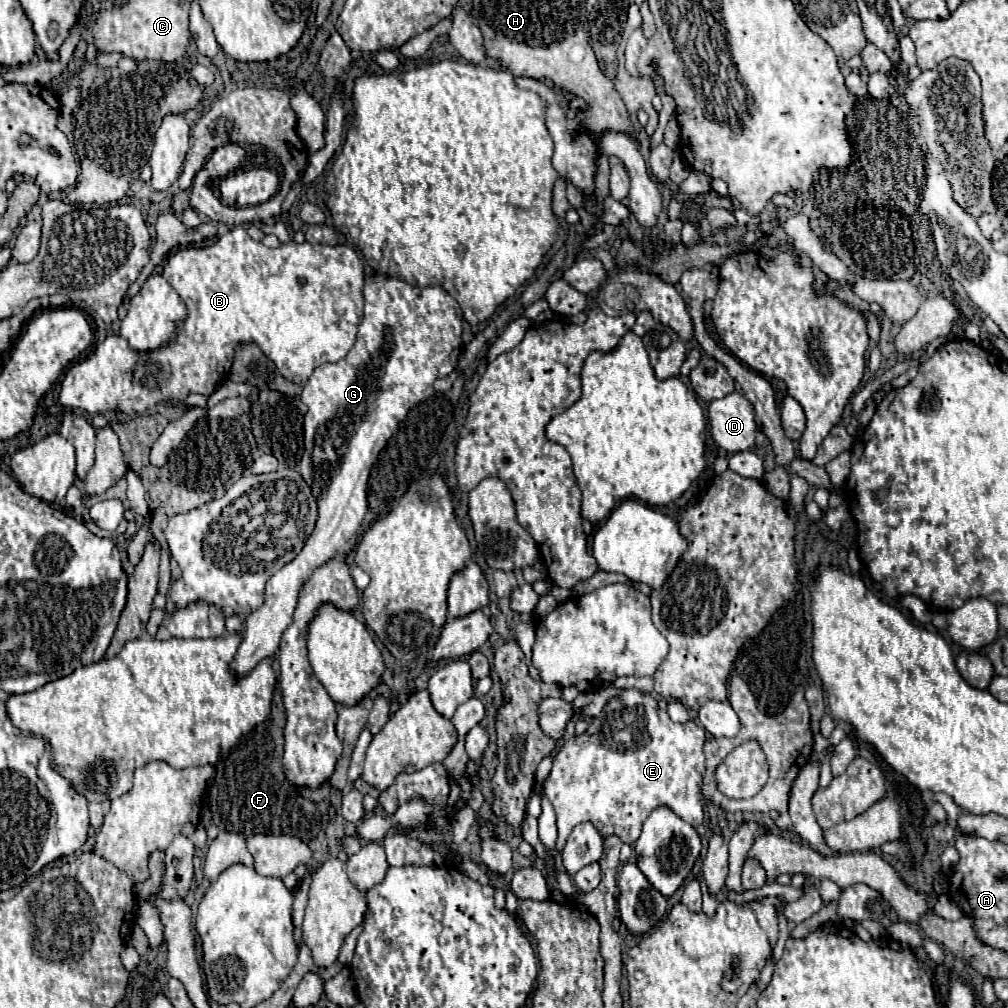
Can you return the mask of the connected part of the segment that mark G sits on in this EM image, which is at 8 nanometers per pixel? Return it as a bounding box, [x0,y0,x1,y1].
[231,274,463,676]

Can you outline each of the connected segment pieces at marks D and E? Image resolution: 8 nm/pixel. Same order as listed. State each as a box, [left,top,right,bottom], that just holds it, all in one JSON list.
[[707,392,757,454],[543,688,705,848]]

